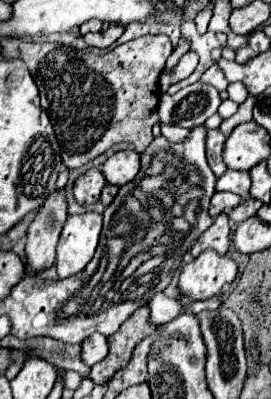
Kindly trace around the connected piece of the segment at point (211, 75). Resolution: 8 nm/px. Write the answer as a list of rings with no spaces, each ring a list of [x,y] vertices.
[[[212,64],[212,66],[202,74],[200,80],[202,80],[204,84],[212,84],[216,90],[224,90],[224,88],[228,86],[228,82],[226,82],[222,70],[220,70],[216,64]]]

